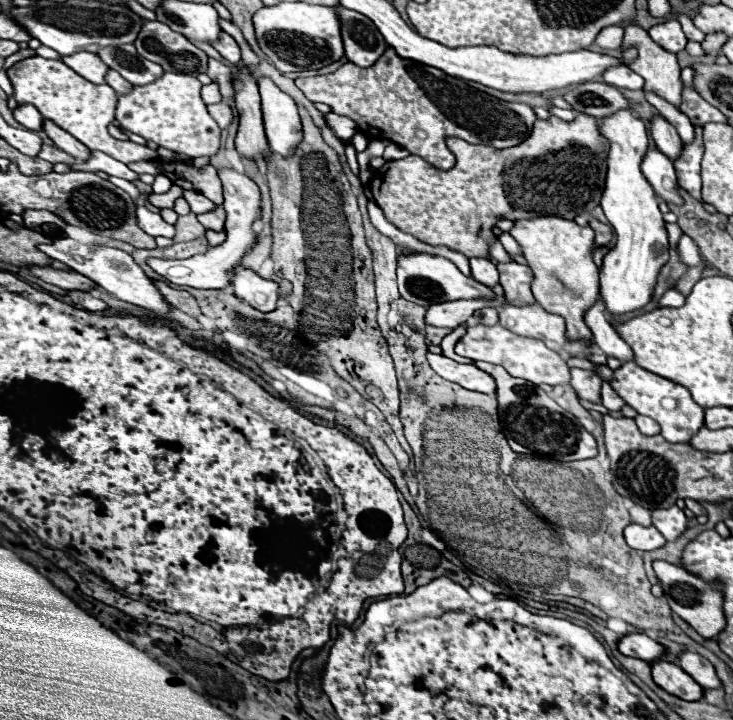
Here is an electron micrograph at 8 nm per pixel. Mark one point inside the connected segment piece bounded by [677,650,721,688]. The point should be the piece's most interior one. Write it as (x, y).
(699, 668)

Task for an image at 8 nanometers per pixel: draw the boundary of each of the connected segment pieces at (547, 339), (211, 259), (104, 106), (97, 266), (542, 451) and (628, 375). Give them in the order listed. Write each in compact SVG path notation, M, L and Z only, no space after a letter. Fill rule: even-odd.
M507 304L499 308L499 322L501 326L509 328L515 334L529 336L541 340L551 350L559 352L561 356L581 356L585 358L591 350L589 344L577 340L569 342L565 338L565 322L561 316L547 312L543 306L525 304L525 306L513 306Z
M221 168L219 170L219 180L223 184L223 208L227 212L227 240L219 246L209 248L205 254L191 256L187 260L159 260L159 258L149 258L147 266L157 272L161 278L165 278L169 284L175 286L185 286L185 288L201 288L201 290L213 290L213 288L231 288L231 276L235 272L235 266L241 264L241 258L245 252L255 244L255 232L253 232L253 222L257 216L261 216L261 194L259 186L247 176L241 174L233 168Z
M31 56L13 64L7 70L7 76L15 88L15 100L19 104L33 104L43 118L53 120L57 126L61 126L79 142L83 142L89 150L105 152L123 164L139 160L157 160L155 150L141 144L133 144L129 140L121 142L109 136L107 126L115 120L117 94L107 84L91 84L89 80L83 80L77 72L73 72L69 66L65 66L61 60L45 60L41 56Z
M57 238L51 244L39 244L39 250L45 252L51 260L59 260L71 270L87 276L93 280L97 286L107 290L111 296L123 302L131 302L135 306L141 306L145 310L151 310L159 316L165 316L169 312L169 302L155 290L153 282L145 276L145 272L133 262L133 258L117 248L107 248L107 246L91 246L91 244L79 244L71 238Z
M459 326L453 330L449 336L443 338L441 350L443 356L455 360L462 364L474 364L487 372L489 376L495 378L495 392L497 392L497 402L499 402L499 422L503 428L503 434L507 436L507 442L513 452L517 454L537 454L539 458L547 460L559 460L559 462L571 462L571 460L585 460L585 458L595 458L597 456L597 442L595 438L581 426L575 424L575 418L567 414L559 404L555 404L553 398L549 398L539 386L529 384L527 380L513 378L509 372L499 365L477 361L474 362L469 358L461 358L455 354L455 342L461 338L465 332L465 326Z
M635 362L621 364L621 368L617 368L607 382L617 392L617 396L623 398L623 402L627 406L637 410L637 414L653 418L661 426L663 438L669 442L689 442L703 426L705 410L693 402L687 388L683 388L671 380L665 380L657 374L651 374L643 368L639 368Z

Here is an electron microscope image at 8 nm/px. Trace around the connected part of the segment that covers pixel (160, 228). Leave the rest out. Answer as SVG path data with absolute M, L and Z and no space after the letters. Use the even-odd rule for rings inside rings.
M137 206L137 224L143 232L149 236L165 236L165 238L175 238L175 228L167 224L159 212L149 210L147 206Z

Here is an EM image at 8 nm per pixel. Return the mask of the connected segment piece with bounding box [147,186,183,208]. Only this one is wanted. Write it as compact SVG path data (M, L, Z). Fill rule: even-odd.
M173 186L169 192L165 194L149 194L149 202L155 206L155 208L173 208L173 202L183 194L183 190L179 186Z

